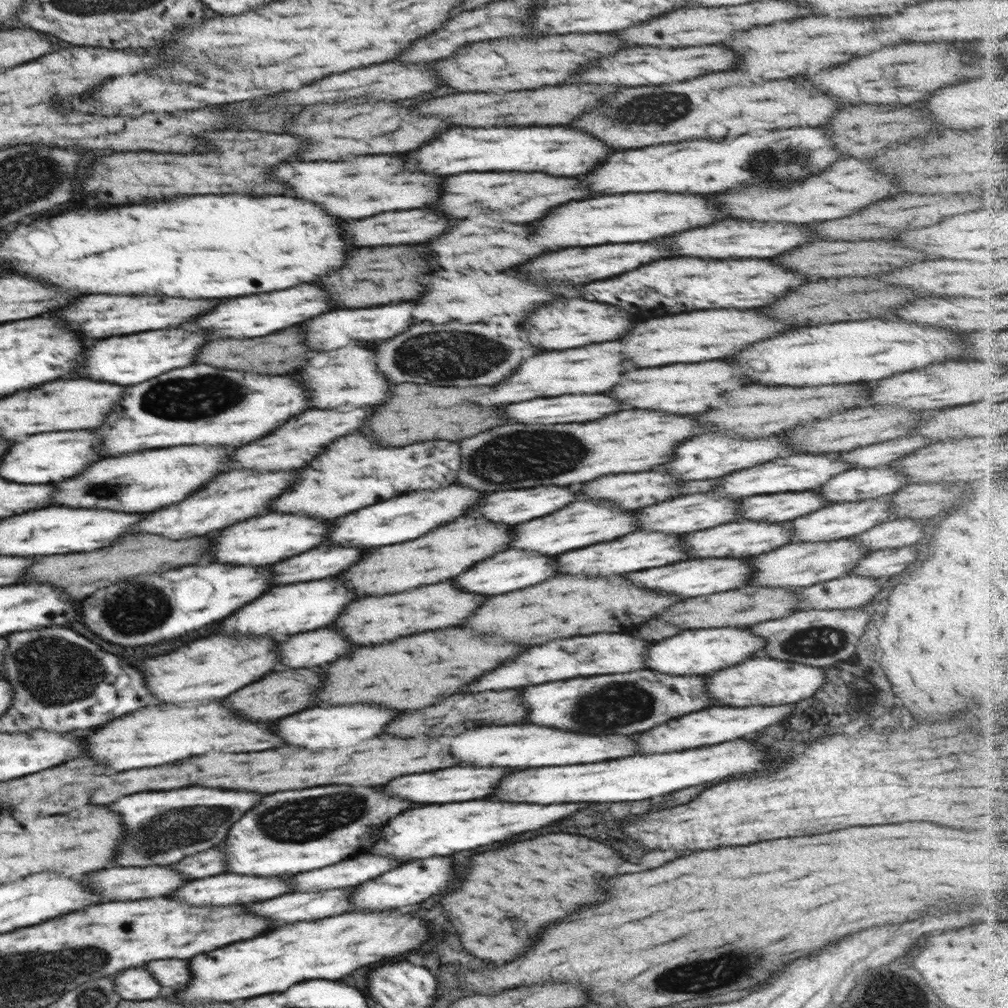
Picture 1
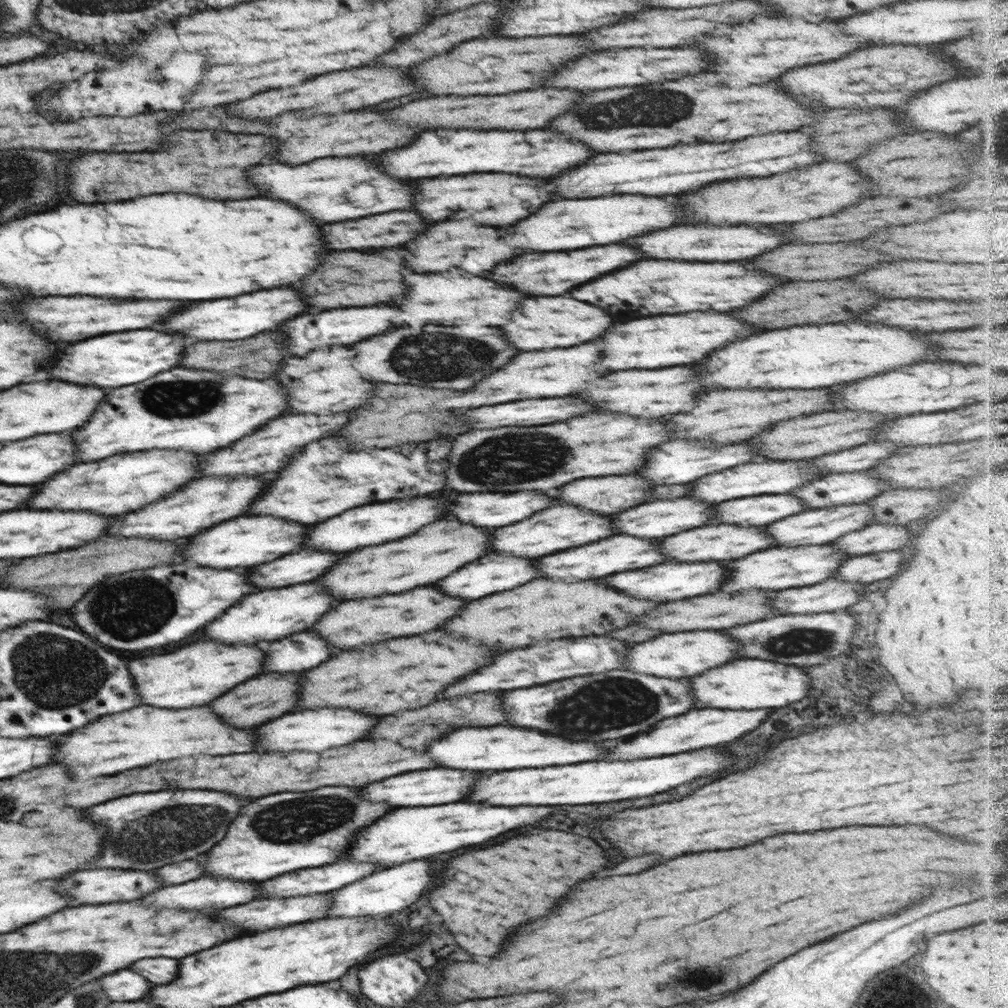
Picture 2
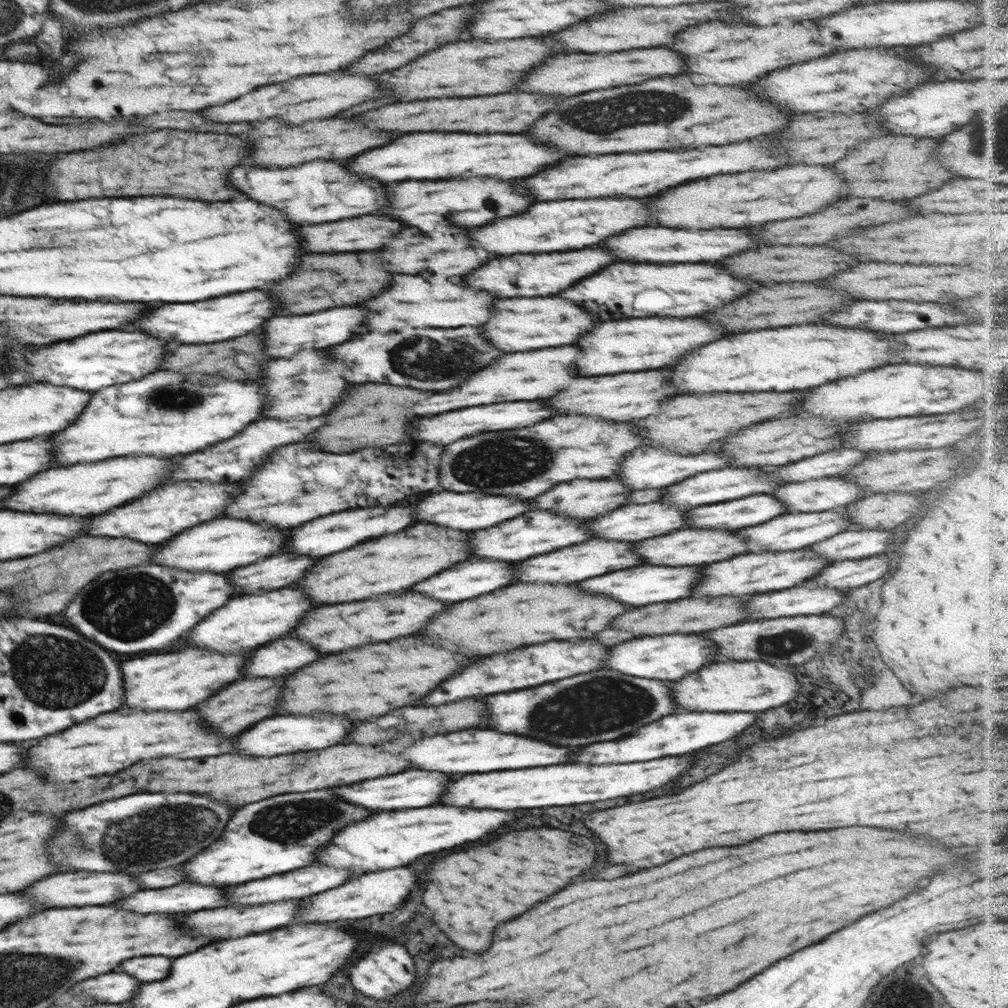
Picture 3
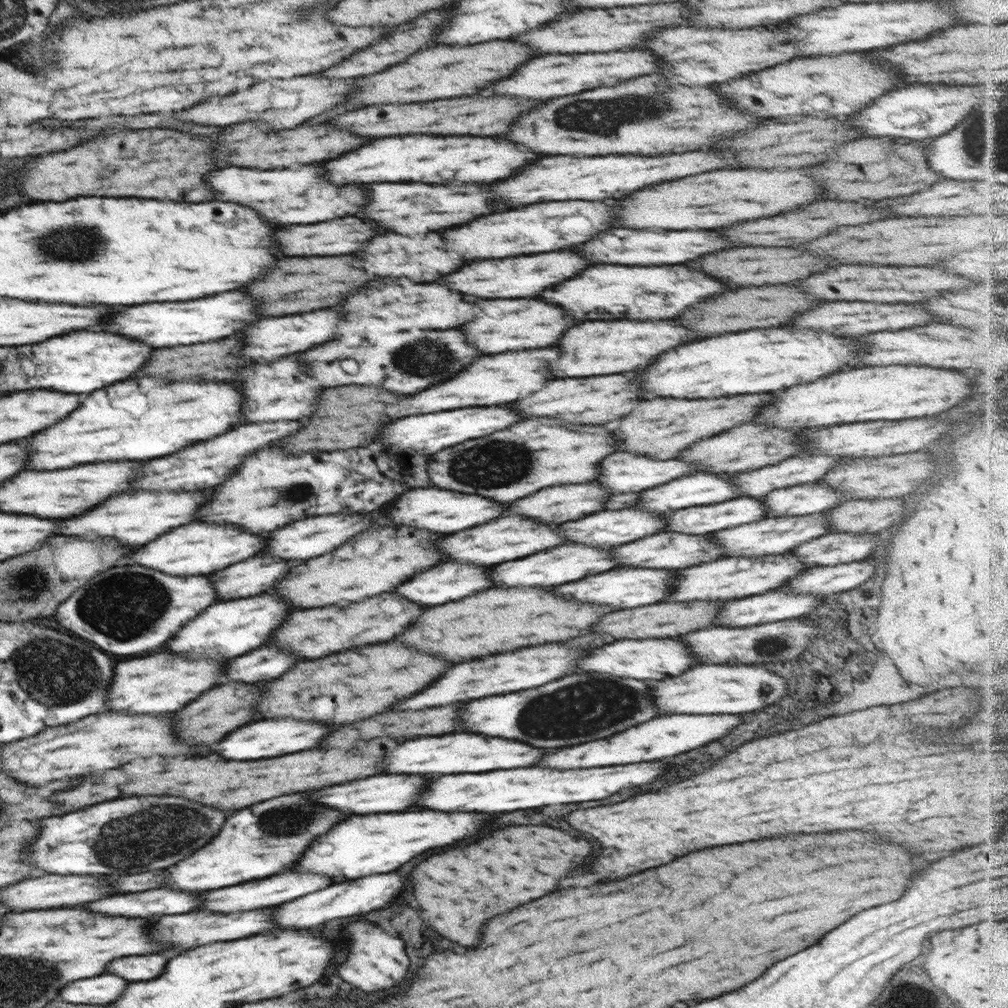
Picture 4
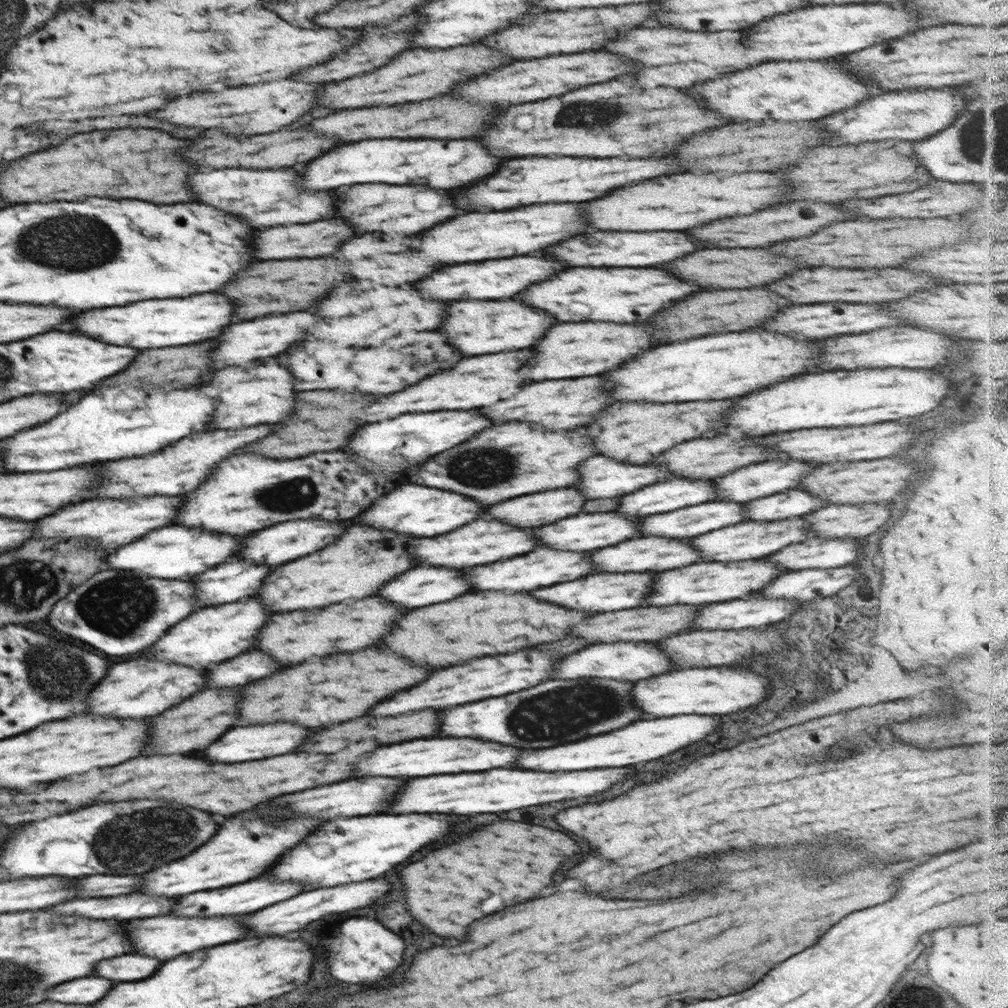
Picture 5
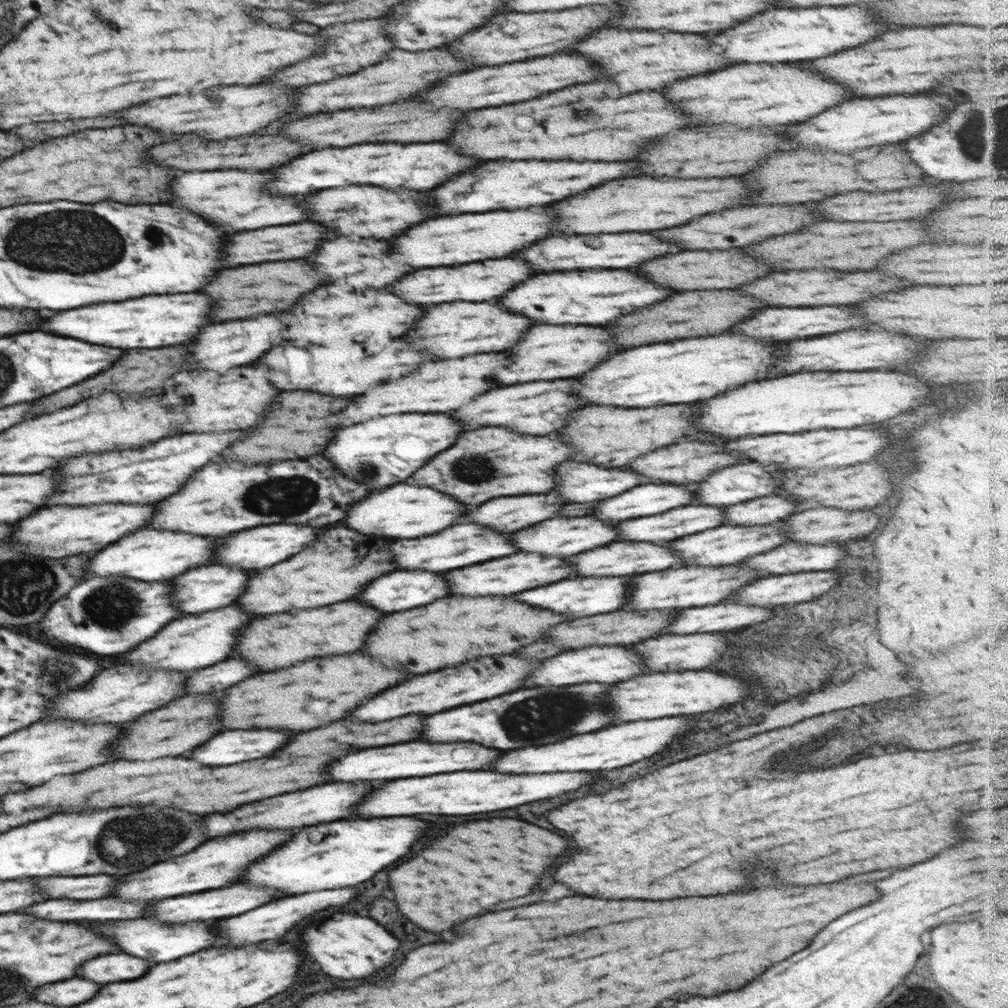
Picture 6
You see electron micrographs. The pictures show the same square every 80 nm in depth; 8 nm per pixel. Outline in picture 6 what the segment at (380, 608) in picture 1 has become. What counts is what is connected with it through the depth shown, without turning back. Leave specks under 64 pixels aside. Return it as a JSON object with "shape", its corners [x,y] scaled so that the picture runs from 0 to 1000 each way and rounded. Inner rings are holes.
{"shape":[[[335,597],[310,605],[256,611],[250,613],[248,619],[240,625],[232,641],[232,651],[248,657],[252,663],[256,661],[256,665],[266,667],[312,651],[351,647],[363,637],[363,631],[371,623],[375,613],[379,613],[375,605],[369,605],[355,597]]]}

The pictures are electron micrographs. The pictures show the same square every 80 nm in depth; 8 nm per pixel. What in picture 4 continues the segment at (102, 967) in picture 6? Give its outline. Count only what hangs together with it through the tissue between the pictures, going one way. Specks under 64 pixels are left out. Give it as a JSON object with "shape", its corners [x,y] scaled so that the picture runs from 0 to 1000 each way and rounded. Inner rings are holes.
{"shape":[[[161,946],[115,950],[115,954],[107,956],[105,964],[121,968],[127,974],[143,974],[143,972],[151,972],[151,970],[159,968],[165,954],[167,952]]]}

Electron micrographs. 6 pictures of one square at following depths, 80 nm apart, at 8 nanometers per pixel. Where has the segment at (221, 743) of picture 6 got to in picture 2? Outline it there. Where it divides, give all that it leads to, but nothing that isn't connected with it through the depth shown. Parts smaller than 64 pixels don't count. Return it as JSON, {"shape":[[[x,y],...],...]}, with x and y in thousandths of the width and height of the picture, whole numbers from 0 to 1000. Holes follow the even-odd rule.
{"shape":[[[302,704],[294,708],[284,708],[278,710],[270,716],[260,718],[254,724],[254,734],[256,734],[256,746],[268,744],[268,746],[290,746],[290,744],[306,744],[306,746],[321,746],[323,742],[335,742],[341,738],[347,738],[351,734],[359,734],[363,726],[373,718],[371,710],[355,708],[349,704]]]}

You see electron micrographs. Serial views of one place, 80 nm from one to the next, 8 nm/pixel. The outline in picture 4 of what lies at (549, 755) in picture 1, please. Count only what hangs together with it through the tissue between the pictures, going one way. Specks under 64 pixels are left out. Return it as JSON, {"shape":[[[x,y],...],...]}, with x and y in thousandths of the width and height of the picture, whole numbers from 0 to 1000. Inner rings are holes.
{"shape":[[[444,728],[423,730],[401,736],[383,752],[383,768],[460,768],[460,766],[486,766],[516,760],[530,760],[538,752],[538,744],[518,736],[506,736],[500,732],[480,732],[476,728]]]}

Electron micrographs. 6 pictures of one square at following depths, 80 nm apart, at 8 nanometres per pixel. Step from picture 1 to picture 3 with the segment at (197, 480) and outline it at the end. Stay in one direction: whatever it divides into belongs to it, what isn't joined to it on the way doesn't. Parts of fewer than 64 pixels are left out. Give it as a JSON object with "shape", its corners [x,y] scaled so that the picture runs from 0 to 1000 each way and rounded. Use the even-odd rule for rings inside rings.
{"shape":[[[133,452],[133,454],[109,454],[105,458],[95,460],[75,460],[67,464],[50,464],[46,468],[36,470],[36,474],[28,474],[28,478],[16,480],[16,486],[2,498],[8,506],[20,506],[20,508],[36,508],[36,510],[67,510],[67,512],[89,512],[89,510],[101,510],[111,506],[113,502],[121,502],[123,498],[137,494],[139,490],[153,486],[153,482],[159,482],[159,476],[165,474],[167,464],[171,464],[172,453],[155,454],[155,452]]]}

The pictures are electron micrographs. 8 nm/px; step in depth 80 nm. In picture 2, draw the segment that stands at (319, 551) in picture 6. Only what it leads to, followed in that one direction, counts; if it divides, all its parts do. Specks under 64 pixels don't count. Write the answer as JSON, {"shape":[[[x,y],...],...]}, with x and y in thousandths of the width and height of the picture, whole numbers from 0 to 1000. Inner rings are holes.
{"shape":[[[435,516],[419,522],[413,530],[405,534],[397,534],[393,538],[383,538],[377,542],[365,542],[351,546],[337,554],[329,565],[323,565],[312,577],[321,581],[333,595],[353,595],[367,593],[377,589],[397,589],[409,585],[413,581],[429,579],[460,560],[472,556],[482,548],[484,526],[476,526],[472,522]]]}

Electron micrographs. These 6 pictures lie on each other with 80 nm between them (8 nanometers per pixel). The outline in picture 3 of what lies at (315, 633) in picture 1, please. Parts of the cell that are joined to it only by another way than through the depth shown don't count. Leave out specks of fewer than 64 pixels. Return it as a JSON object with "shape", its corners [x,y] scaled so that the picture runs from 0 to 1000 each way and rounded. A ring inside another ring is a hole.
{"shape":[[[280,633],[254,645],[242,661],[242,673],[272,673],[280,669],[290,669],[298,661],[304,661],[317,651],[304,637],[298,639],[294,633]]]}

